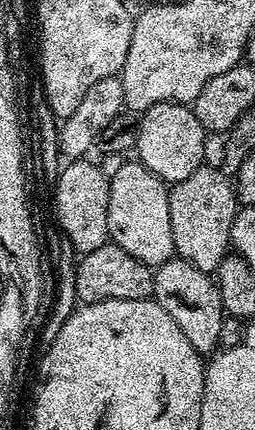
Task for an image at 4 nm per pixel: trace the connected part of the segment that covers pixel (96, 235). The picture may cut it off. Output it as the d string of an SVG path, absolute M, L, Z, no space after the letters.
M91 160L68 161L54 179L53 186L55 218L76 255L82 256L104 246L109 241L109 179L102 168Z

